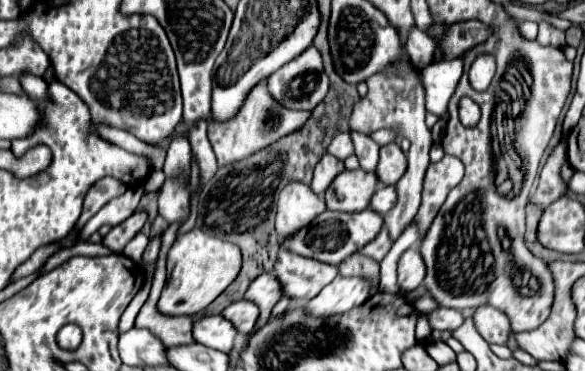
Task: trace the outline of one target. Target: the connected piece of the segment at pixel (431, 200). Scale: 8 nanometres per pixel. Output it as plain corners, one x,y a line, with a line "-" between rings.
445,155
439,163
429,163
421,193
421,207
411,225
417,225
419,239
429,231
437,211
441,209
447,193
463,179
463,163
457,157

